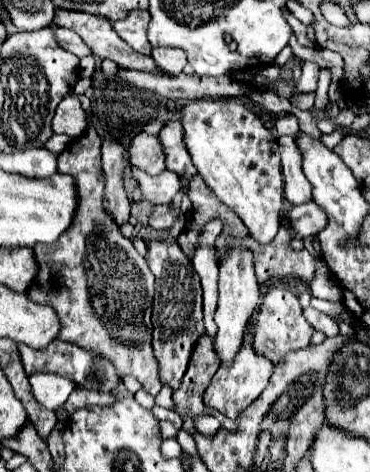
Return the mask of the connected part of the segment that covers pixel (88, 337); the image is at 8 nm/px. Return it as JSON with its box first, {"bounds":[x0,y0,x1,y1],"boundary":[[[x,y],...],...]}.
{"bounds":[27,128,161,396],"boundary":[[[87,128],[75,142],[71,142],[59,154],[59,172],[75,178],[79,188],[79,210],[75,212],[75,222],[59,236],[55,244],[39,244],[35,246],[35,258],[39,264],[39,274],[33,286],[27,290],[27,296],[33,302],[51,306],[59,320],[61,332],[59,338],[79,348],[99,352],[107,360],[111,360],[119,372],[119,376],[133,376],[141,382],[143,390],[155,396],[161,390],[159,382],[159,366],[151,348],[151,304],[155,292],[155,278],[143,256],[137,254],[133,242],[123,238],[117,224],[103,210],[103,188],[105,178],[101,172],[101,138],[95,128]]]}

